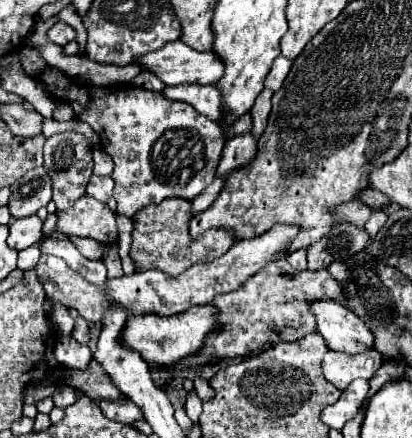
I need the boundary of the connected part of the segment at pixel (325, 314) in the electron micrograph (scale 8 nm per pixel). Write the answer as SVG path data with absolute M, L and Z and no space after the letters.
M312 301L312 313L318 321L318 333L326 339L330 349L344 353L364 353L374 347L374 333L348 307L334 301Z

